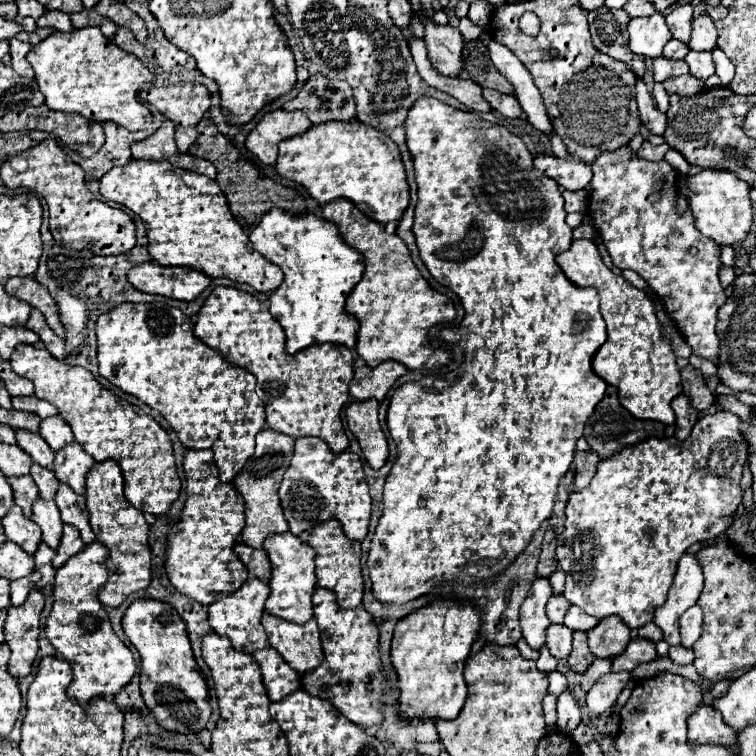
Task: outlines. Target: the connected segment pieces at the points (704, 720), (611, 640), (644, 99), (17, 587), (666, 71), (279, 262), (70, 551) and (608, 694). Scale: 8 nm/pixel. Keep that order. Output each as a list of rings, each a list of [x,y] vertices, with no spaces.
[[[702,704],[694,716],[688,720],[688,742],[698,744],[718,744],[718,746],[738,746],[736,730],[724,724],[722,716],[712,710],[712,706]]]
[[[608,616],[596,628],[588,630],[588,646],[596,658],[614,658],[628,642],[630,628],[618,616]]]
[[[638,80],[638,84],[636,84],[636,100],[638,100],[640,120],[644,122],[644,126],[650,130],[650,134],[662,136],[666,130],[666,114],[662,114],[654,106],[654,98],[650,96],[650,92],[646,90],[642,80]]]
[[[32,572],[30,576],[24,576],[24,578],[20,578],[20,580],[10,582],[10,590],[12,590],[10,604],[12,604],[12,606],[20,606],[20,604],[24,604],[28,592],[36,586],[38,580],[40,580],[40,574],[38,574],[38,572]]]
[[[662,56],[654,60],[654,80],[664,82],[674,76],[688,74],[688,64],[684,60],[664,60]]]
[[[278,208],[272,212],[266,212],[260,224],[252,230],[250,242],[256,252],[260,252],[268,262],[276,264],[284,272],[284,282],[278,290],[272,292],[270,296],[270,314],[280,322],[286,334],[286,352],[296,354],[312,344],[322,344],[322,342],[332,342],[332,344],[342,344],[350,350],[356,348],[356,332],[360,328],[360,322],[344,310],[344,300],[352,292],[352,288],[362,280],[364,276],[364,256],[356,252],[356,248],[350,248],[342,238],[338,228],[322,220],[314,214],[304,214],[304,216],[290,216]]]
[[[64,526],[64,534],[62,534],[60,546],[56,550],[56,556],[52,560],[52,566],[60,568],[64,562],[68,562],[68,558],[78,554],[82,548],[84,548],[84,542],[80,540],[80,532],[76,532],[76,528],[72,528],[72,526]]]
[[[630,672],[604,674],[596,682],[596,686],[592,686],[592,690],[586,694],[588,710],[594,712],[596,716],[606,714],[616,704],[616,698],[620,696],[620,692],[628,684],[628,680],[630,680]]]

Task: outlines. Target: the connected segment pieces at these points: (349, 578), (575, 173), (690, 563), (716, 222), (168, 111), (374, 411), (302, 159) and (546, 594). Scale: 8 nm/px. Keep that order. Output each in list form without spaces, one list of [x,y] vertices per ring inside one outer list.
[[[326,520],[324,524],[316,524],[300,534],[300,540],[316,550],[316,576],[318,586],[328,588],[336,594],[336,602],[340,608],[356,608],[362,602],[362,572],[360,572],[360,542],[348,540],[344,530],[336,520]]]
[[[540,154],[534,158],[534,168],[542,170],[548,178],[556,180],[562,188],[570,192],[584,190],[592,180],[592,168],[588,164],[580,164],[576,156],[568,156],[562,160],[556,156]]]
[[[684,554],[678,562],[676,576],[668,590],[666,602],[656,610],[654,624],[664,632],[664,640],[670,646],[680,644],[680,616],[698,602],[702,592],[702,568],[692,554]]]
[[[704,172],[688,176],[688,204],[694,216],[696,228],[712,238],[716,244],[742,242],[752,226],[752,202],[748,196],[748,184],[740,182],[734,172]]]
[[[180,82],[146,92],[146,102],[154,104],[162,116],[176,124],[176,144],[186,152],[196,142],[196,126],[210,108],[210,92],[204,84]]]
[[[374,398],[364,402],[352,402],[346,408],[346,420],[370,468],[382,468],[388,458],[388,442],[378,424],[378,402]]]
[[[360,122],[318,124],[292,140],[280,142],[276,172],[286,180],[304,186],[316,202],[328,204],[336,198],[346,198],[380,224],[400,220],[410,202],[398,146],[388,134]]]
[[[536,578],[536,582],[532,584],[532,592],[528,594],[528,598],[520,608],[522,636],[534,650],[540,650],[546,644],[546,630],[550,624],[546,616],[546,604],[550,596],[552,596],[552,586],[548,578]]]

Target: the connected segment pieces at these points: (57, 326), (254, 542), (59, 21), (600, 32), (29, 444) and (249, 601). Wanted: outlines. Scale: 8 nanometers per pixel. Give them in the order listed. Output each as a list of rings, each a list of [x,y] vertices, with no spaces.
[[[30,276],[30,278],[10,278],[10,280],[6,282],[6,292],[8,292],[10,296],[16,296],[16,298],[28,302],[30,306],[38,308],[38,310],[44,314],[48,326],[50,326],[60,338],[64,338],[66,330],[64,330],[64,326],[62,326],[62,322],[60,322],[56,302],[54,302],[52,296],[48,294],[48,290],[46,290],[42,284],[38,284],[32,276]]]
[[[264,428],[256,436],[256,452],[254,456],[244,464],[240,474],[234,478],[234,488],[244,498],[244,514],[246,514],[246,526],[242,530],[242,540],[250,548],[260,548],[264,538],[274,532],[286,532],[288,524],[284,520],[280,498],[278,498],[278,486],[288,470],[290,458],[294,452],[294,440],[290,436],[284,436],[276,430]]]
[[[48,10],[44,12],[44,16],[40,20],[36,20],[38,26],[52,26],[60,32],[72,32],[74,26],[70,22],[70,16],[64,14],[64,12],[58,12],[58,10]]]
[[[596,8],[588,14],[592,44],[598,52],[608,54],[614,60],[620,60],[636,72],[636,76],[644,76],[644,58],[636,56],[628,48],[628,22],[630,16],[624,10],[612,10],[612,8]]]
[[[16,430],[16,444],[18,444],[24,452],[28,452],[36,464],[52,470],[54,452],[52,452],[50,446],[42,440],[40,434],[28,432],[28,430]]]
[[[250,576],[240,590],[224,596],[216,596],[216,600],[208,606],[208,624],[212,630],[220,636],[228,636],[232,646],[240,652],[254,654],[256,650],[268,646],[268,636],[260,624],[260,618],[264,614],[264,602],[270,596],[270,588],[266,582],[258,580],[256,576]]]

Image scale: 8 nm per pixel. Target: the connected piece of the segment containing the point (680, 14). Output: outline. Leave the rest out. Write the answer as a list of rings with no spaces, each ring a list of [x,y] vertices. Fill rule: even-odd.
[[[690,4],[676,6],[674,12],[670,12],[666,16],[666,22],[668,22],[668,28],[670,28],[672,36],[688,46],[690,32],[692,32],[692,6]]]

